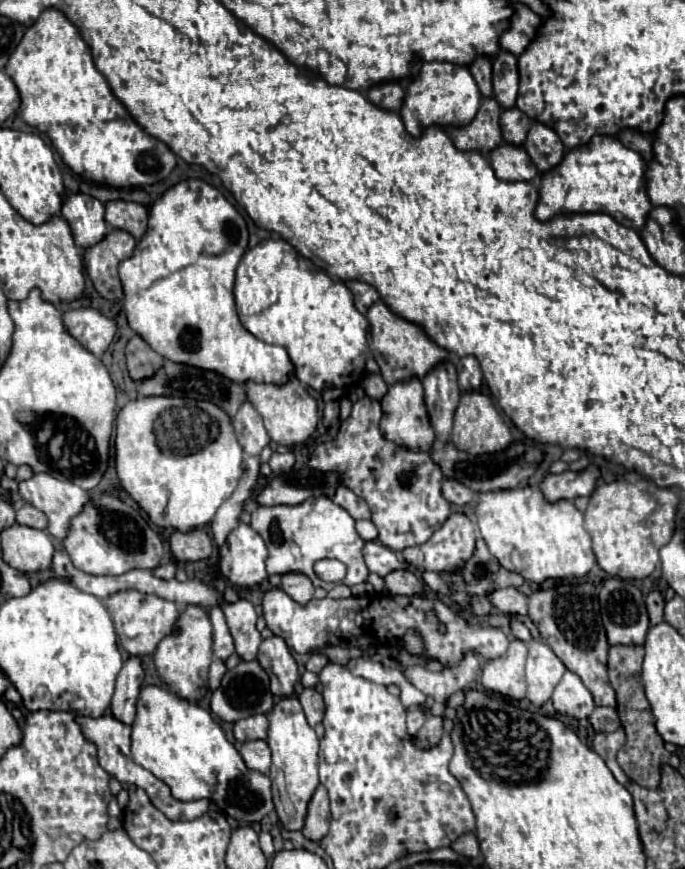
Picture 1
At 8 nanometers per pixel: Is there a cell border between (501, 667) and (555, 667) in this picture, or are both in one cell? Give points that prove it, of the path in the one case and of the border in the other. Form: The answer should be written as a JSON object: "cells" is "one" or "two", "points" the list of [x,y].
{"cells":"two","points":[[525,700],[527,692],[527,684],[525,681],[525,663],[528,655],[527,643]]}

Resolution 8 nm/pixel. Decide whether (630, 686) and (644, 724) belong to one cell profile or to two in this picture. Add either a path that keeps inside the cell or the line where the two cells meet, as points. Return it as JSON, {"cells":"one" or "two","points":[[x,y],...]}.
{"cells":"one","points":[[632,714]]}

